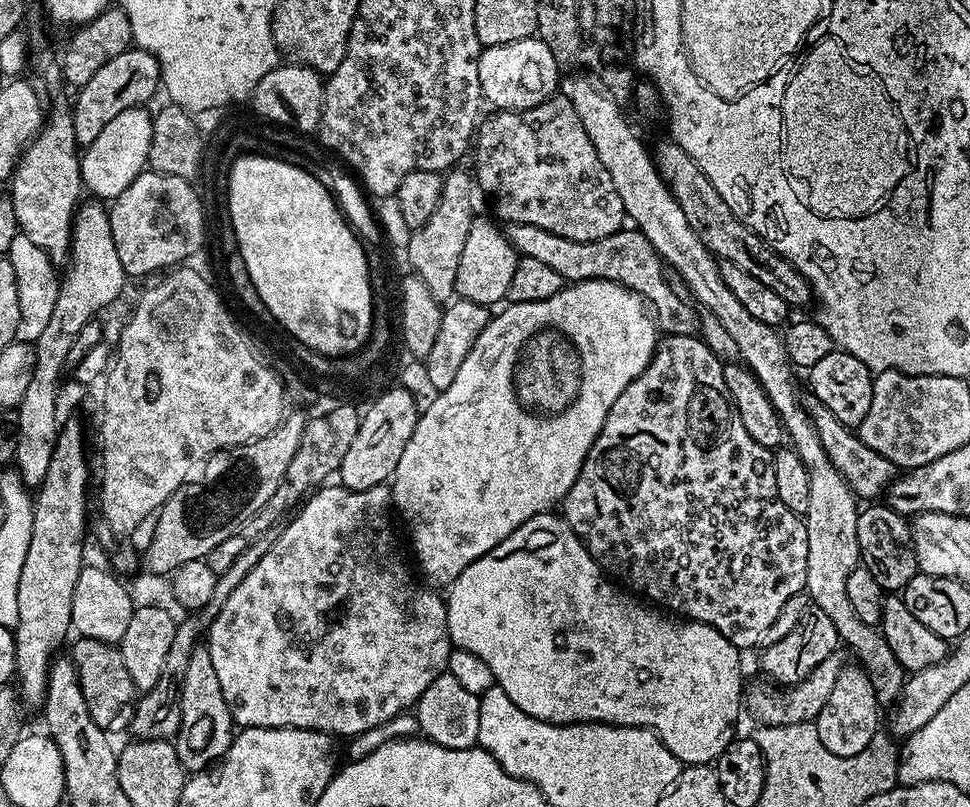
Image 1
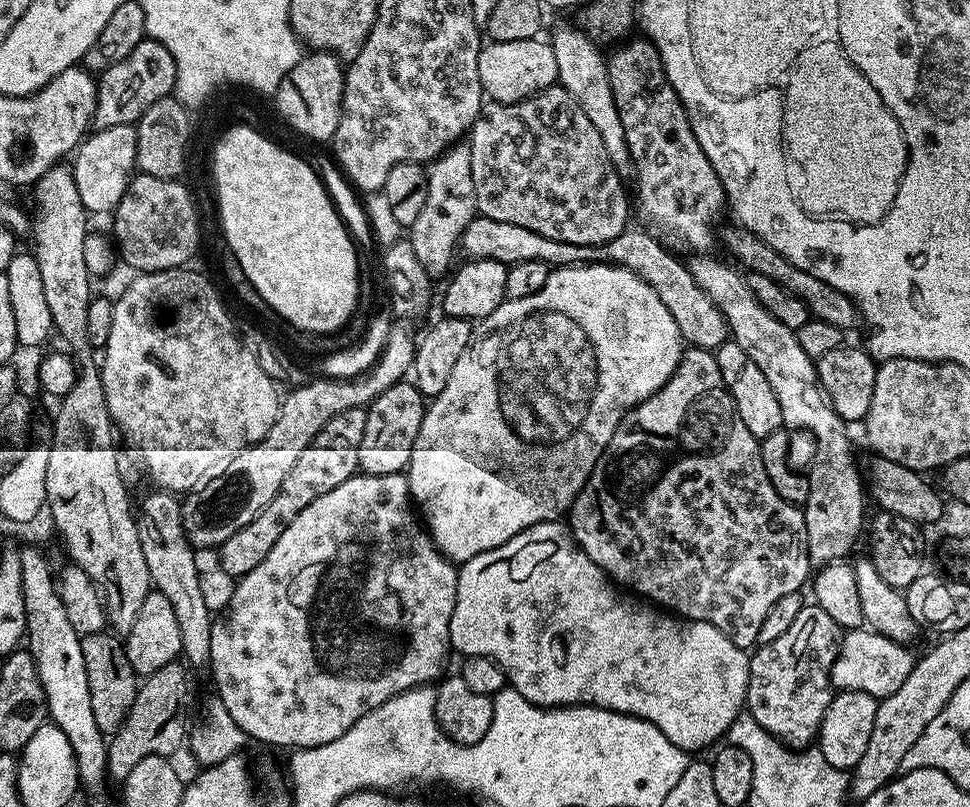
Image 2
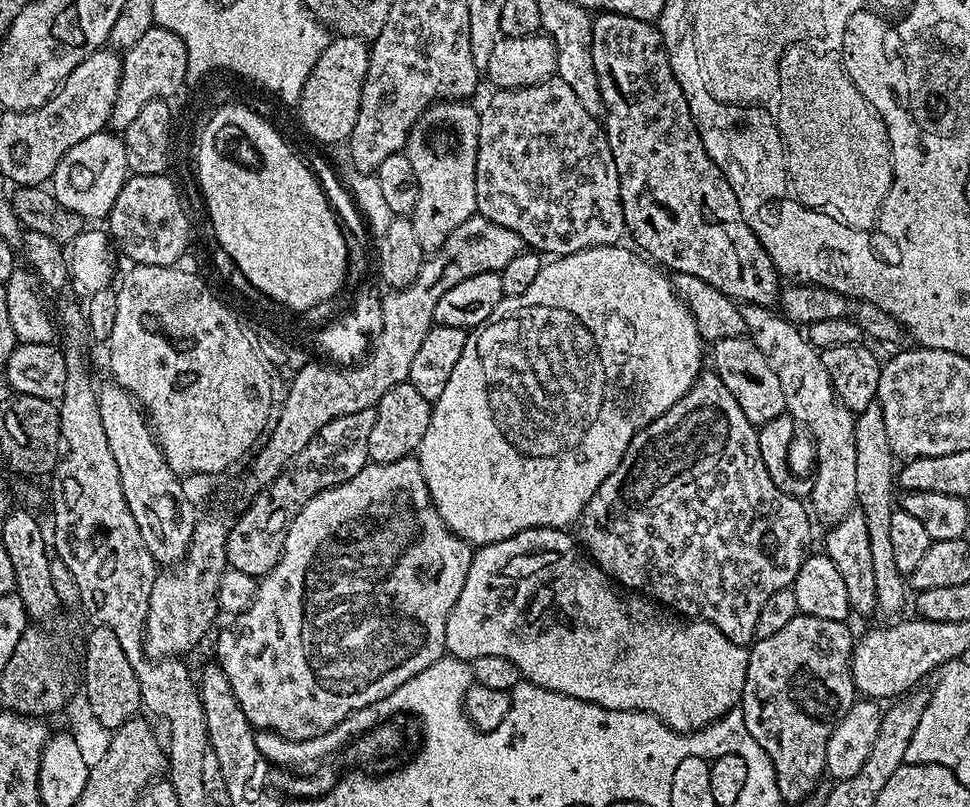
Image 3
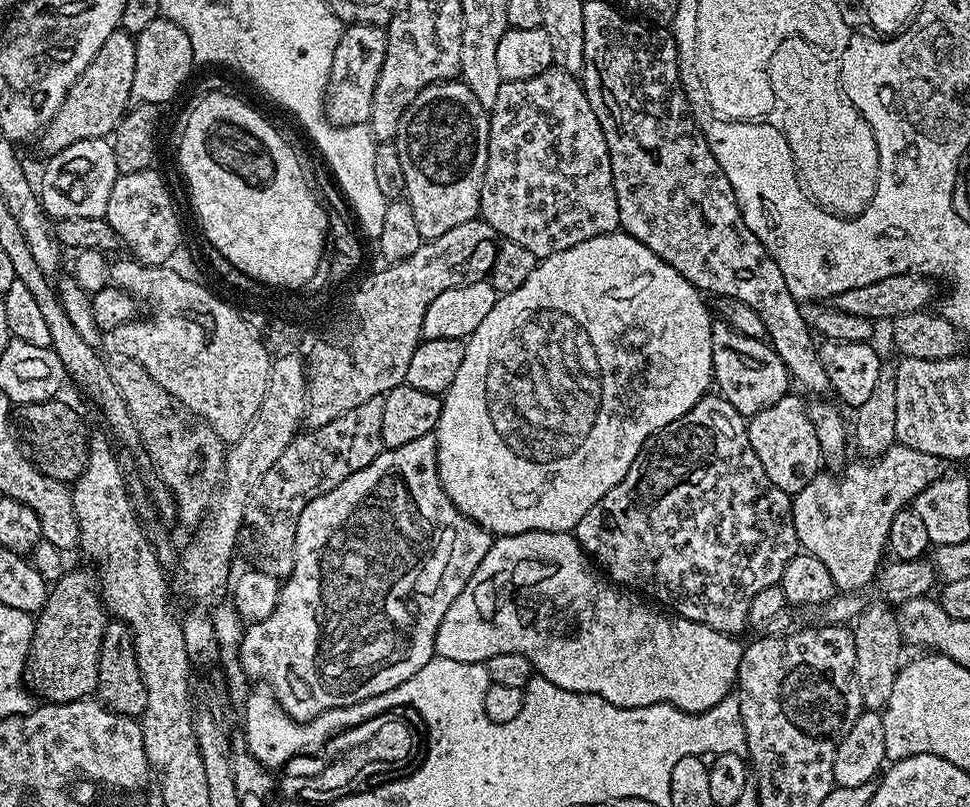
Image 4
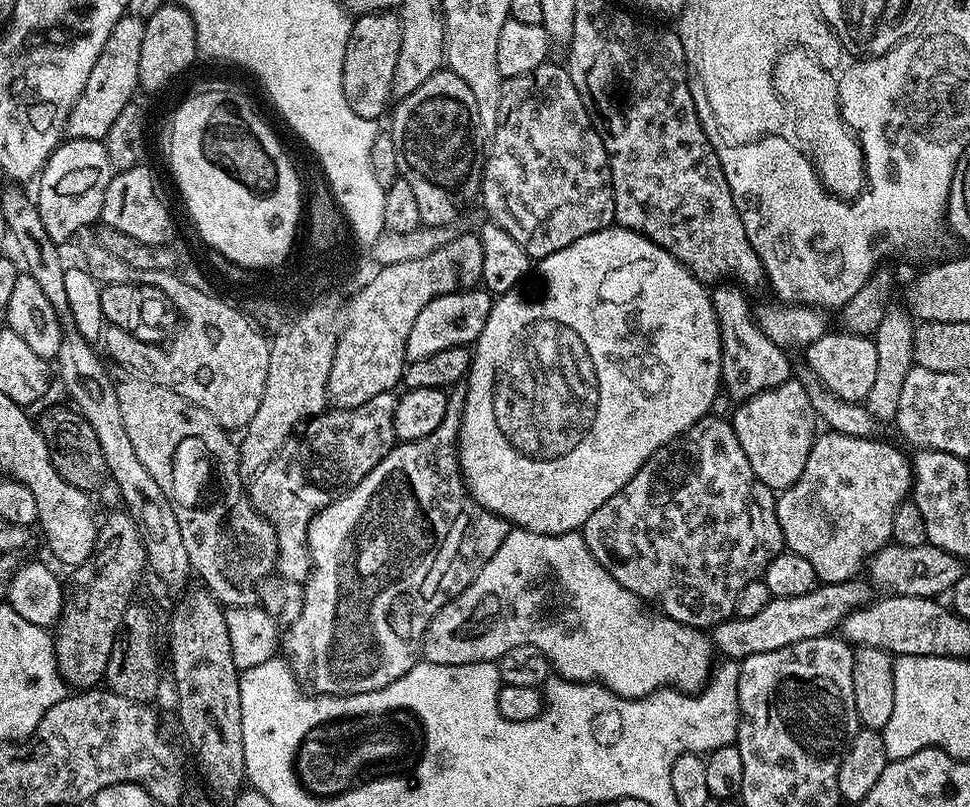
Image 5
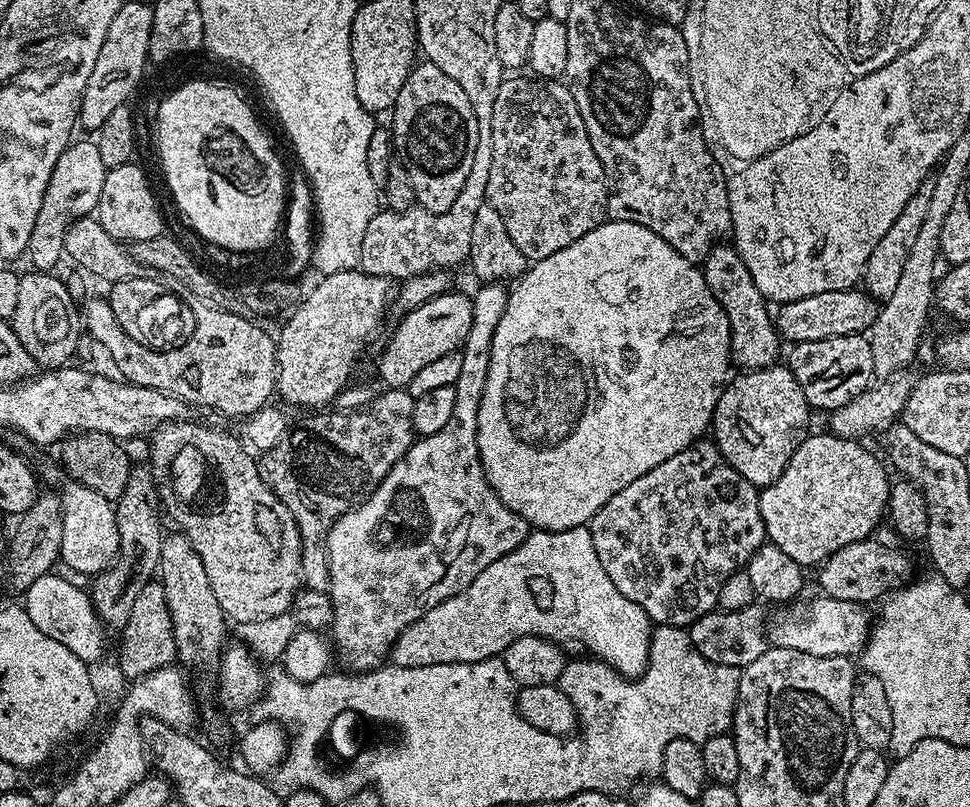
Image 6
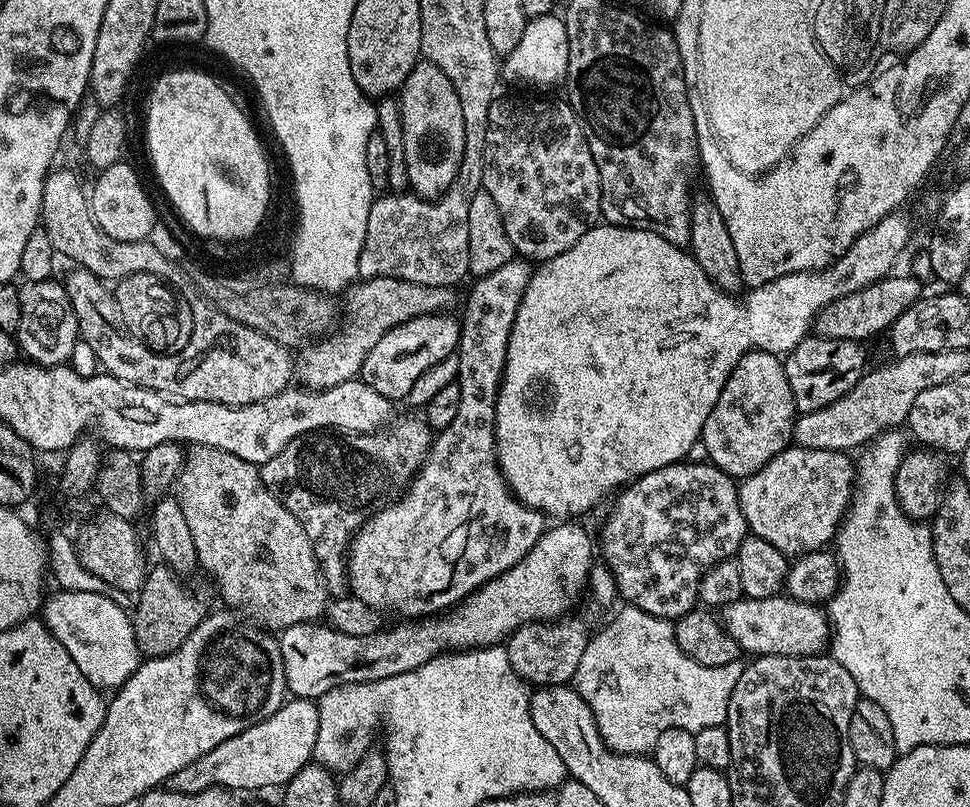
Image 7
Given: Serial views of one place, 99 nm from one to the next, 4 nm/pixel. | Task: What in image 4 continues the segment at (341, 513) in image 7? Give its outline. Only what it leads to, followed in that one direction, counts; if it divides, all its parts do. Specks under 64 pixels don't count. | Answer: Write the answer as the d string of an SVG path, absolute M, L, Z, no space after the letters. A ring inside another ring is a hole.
M383 396L370 398L355 410L341 414L326 426L308 428L292 439L282 450L282 458L262 474L262 482L254 486L244 507L244 528L252 531L256 543L254 567L281 582L294 570L296 557L296 527L302 510L316 496L330 494L334 486L342 486L350 474L358 474L385 447L382 442L382 413L386 406Z

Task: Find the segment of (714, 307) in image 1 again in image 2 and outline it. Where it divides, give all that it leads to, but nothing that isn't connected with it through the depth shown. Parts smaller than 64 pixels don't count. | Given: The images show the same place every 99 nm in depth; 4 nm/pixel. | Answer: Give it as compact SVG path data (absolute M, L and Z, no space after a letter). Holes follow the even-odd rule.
M579 26L560 28L550 37L554 50L554 62L558 62L556 79L559 87L572 95L574 102L582 106L586 118L590 118L594 130L602 137L606 145L606 154L610 154L610 162L614 162L617 172L624 174L629 171L630 161L626 146L626 130L622 130L622 118L618 118L618 106L614 106L614 90L610 90L610 74L605 53L591 40ZM696 254L691 259L687 265L694 282L706 290L710 302L714 302L714 306L718 306L726 318L732 341L750 354L750 359L762 369L766 382L770 382L778 398L778 407L782 409L784 428L801 428L809 432L816 443L812 472L807 473L810 494L808 501L802 505L809 561L813 565L823 566L833 564L835 560L844 560L860 536L860 527L866 524L866 484L852 457L849 425L834 411L832 403L825 396L824 387L816 373L816 361L809 358L802 346L798 346L795 331L782 326L782 322L778 322L778 318L774 318L774 314L770 314L770 310L766 310L758 298L754 298L744 276L736 273L730 265L715 260L712 254Z

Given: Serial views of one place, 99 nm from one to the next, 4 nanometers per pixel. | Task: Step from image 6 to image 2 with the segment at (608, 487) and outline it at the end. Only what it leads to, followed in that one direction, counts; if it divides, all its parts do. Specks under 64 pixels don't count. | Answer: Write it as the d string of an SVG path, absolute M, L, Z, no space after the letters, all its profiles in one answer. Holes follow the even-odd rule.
M597 262L594 264L573 264L566 268L553 267L546 278L546 286L542 286L542 290L538 290L538 294L530 294L530 298L505 300L504 303L498 306L498 310L494 310L494 314L490 314L475 325L472 341L466 346L466 350L462 350L462 358L458 358L458 362L454 365L454 371L450 373L450 382L446 382L446 390L442 390L442 394L438 394L427 405L424 417L422 418L422 430L418 430L418 438L414 442L414 450L410 454L410 462L406 469L408 489L412 495L413 505L418 509L419 515L422 517L423 527L427 528L428 535L432 537L432 541L436 544L436 549L453 562L463 562L474 558L478 554L482 554L486 550L494 550L498 546L502 546L507 540L514 538L522 530L526 530L530 526L541 524L547 520L559 521L561 519L560 515L563 512L565 515L571 509L574 498L580 493L582 486L590 478L590 474L594 470L598 458L606 450L610 438L614 438L614 430L619 426L620 419L631 408L636 408L646 398L653 396L672 377L674 370L680 364L680 357L684 355L685 351L686 345L680 338L678 322L674 322L674 317L670 315L670 310L666 310L666 305L662 303L662 298L658 298L658 294L654 294L654 290L650 290L650 286L646 286L646 282L642 282L642 278L638 278L638 274L634 274L629 268L619 268L616 264Z

